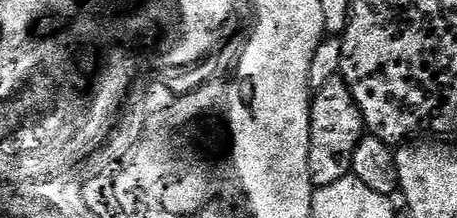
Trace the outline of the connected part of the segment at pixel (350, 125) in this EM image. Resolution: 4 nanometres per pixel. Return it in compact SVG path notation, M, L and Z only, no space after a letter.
M337 75L326 87L315 90L310 127L310 179L316 189L330 187L330 183L338 183L351 174L354 153L365 133L364 116L343 77Z

